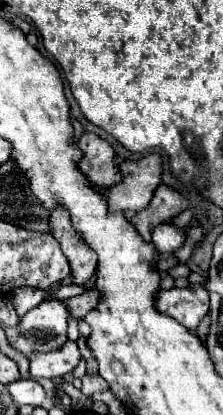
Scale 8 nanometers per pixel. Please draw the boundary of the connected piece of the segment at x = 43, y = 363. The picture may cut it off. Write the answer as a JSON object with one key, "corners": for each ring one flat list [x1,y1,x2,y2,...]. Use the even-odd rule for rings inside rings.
{"corners":[[68,341,60,349,52,353,32,353,30,359,30,369,28,373,34,379,56,379,64,377,66,373,70,375,76,365,80,363,80,351,74,341]]}

